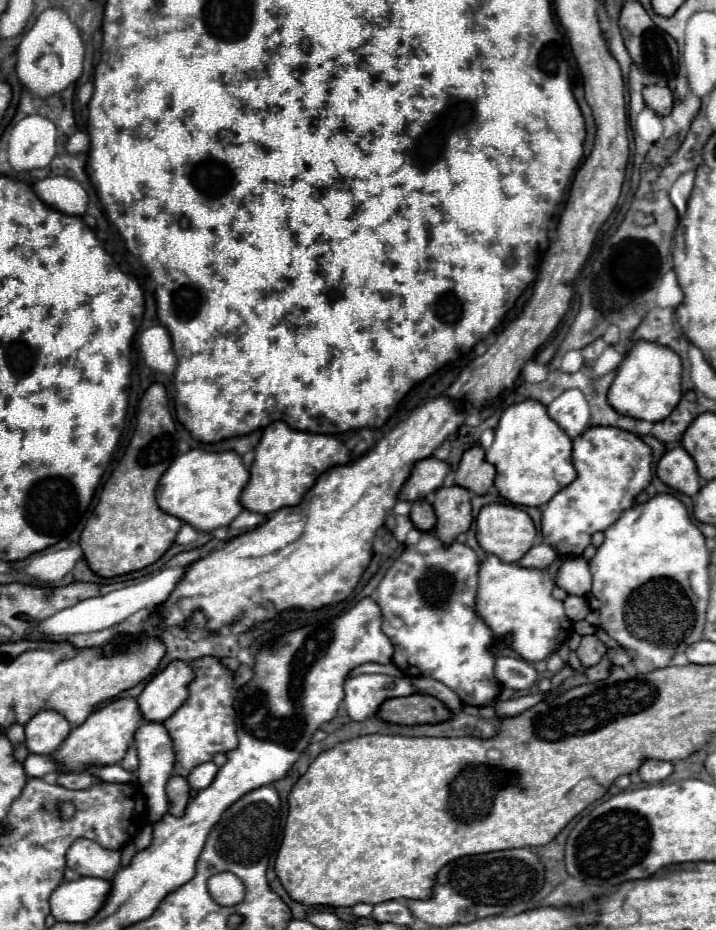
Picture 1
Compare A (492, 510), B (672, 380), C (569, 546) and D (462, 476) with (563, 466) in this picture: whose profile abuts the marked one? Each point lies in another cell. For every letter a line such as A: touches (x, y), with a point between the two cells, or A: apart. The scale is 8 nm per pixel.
A: touches (513, 503)
B: apart
C: touches (571, 481)
D: touches (493, 466)

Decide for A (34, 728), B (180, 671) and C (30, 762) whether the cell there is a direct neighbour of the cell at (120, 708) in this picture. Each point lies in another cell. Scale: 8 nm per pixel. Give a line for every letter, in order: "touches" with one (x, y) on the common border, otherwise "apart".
A: touches (63, 741)
B: touches (140, 708)
C: touches (58, 760)

